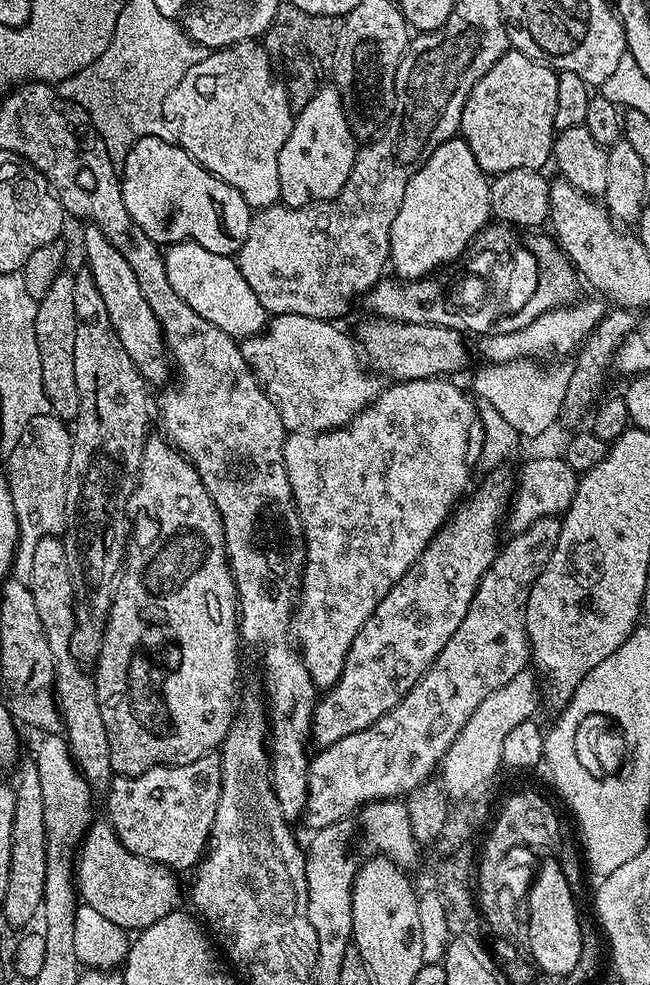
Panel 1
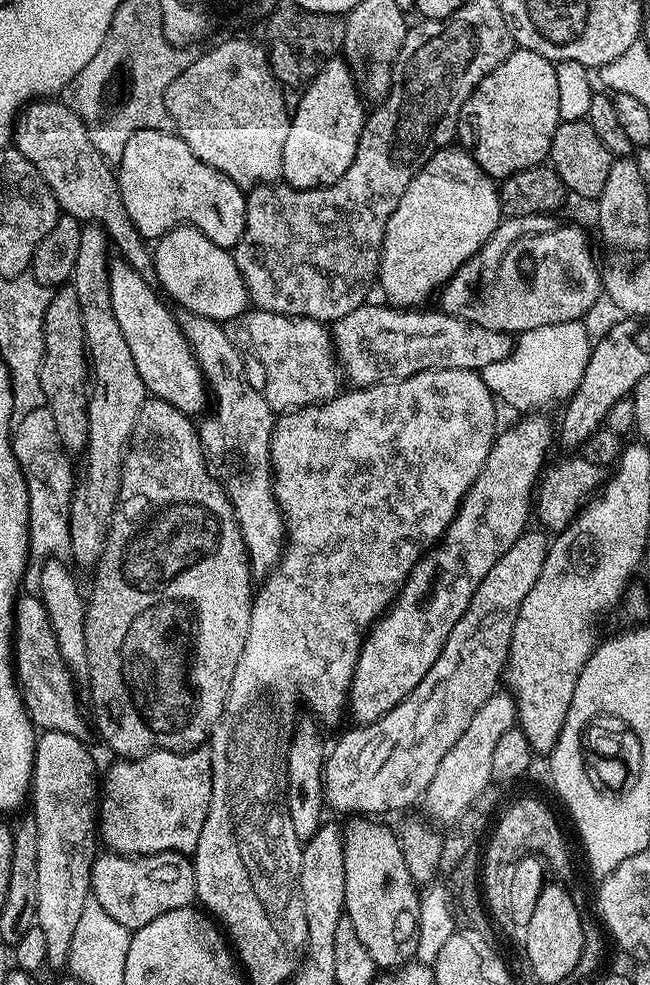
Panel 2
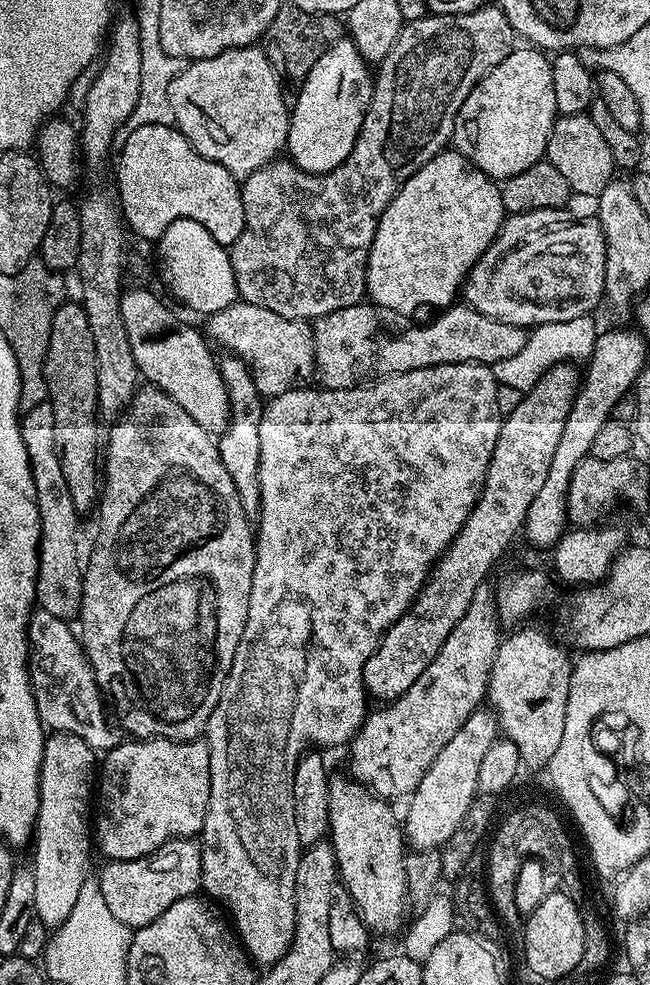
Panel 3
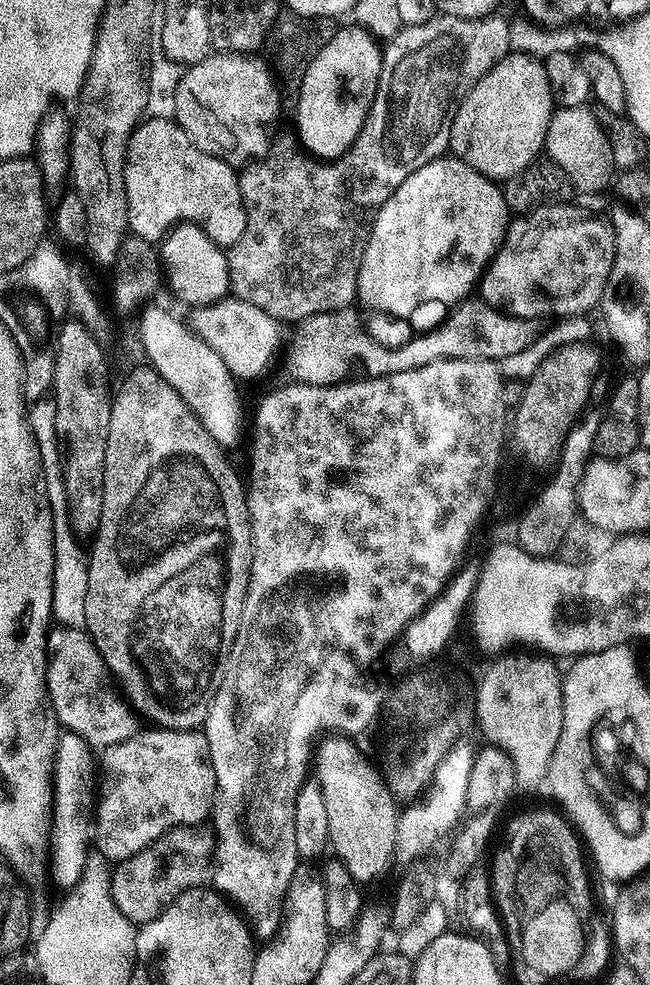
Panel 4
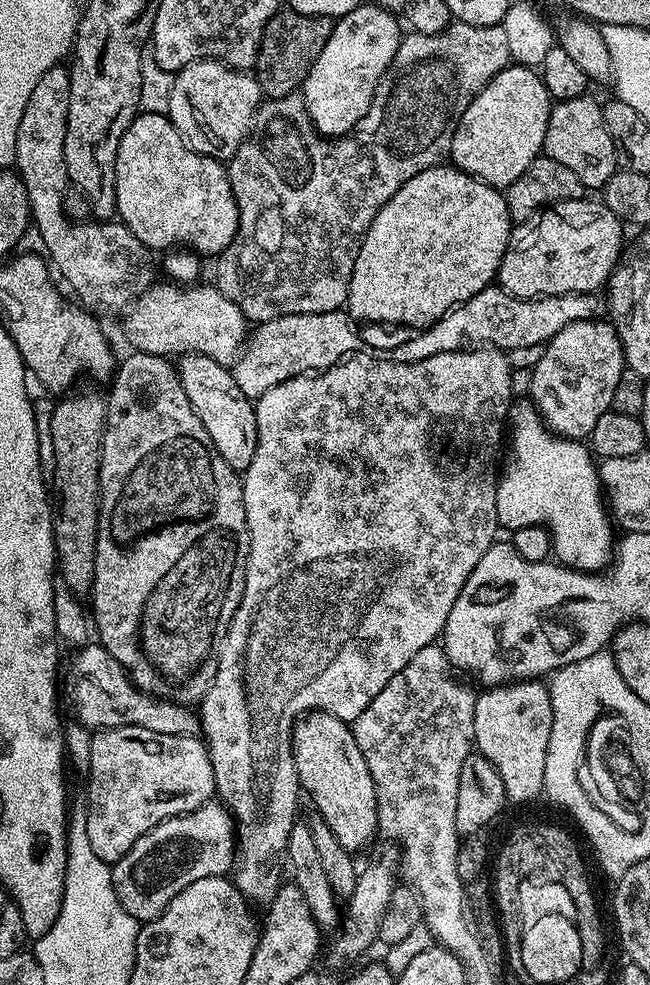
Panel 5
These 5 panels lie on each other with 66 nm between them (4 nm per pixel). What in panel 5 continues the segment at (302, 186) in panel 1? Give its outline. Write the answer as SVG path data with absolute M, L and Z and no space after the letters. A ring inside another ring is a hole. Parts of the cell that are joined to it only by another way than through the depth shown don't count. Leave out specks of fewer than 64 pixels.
M362 2L333 23L330 38L326 38L322 54L314 58L314 66L310 66L310 74L306 74L302 85L304 104L308 108L313 126L321 136L325 138L347 136L366 114L366 110L370 110L370 102L378 90L380 79L386 74L394 54L398 54L402 31L400 32L401 21L396 19L393 13L386 11L385 8L379 8L374 2Z

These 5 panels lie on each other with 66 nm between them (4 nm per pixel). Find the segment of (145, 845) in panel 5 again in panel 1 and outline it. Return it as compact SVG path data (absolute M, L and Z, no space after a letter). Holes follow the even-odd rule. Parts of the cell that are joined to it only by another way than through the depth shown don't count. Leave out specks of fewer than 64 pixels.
M107 822L93 823L84 833L74 860L74 883L79 899L125 930L148 928L181 907L176 876L165 864L156 864L128 852Z

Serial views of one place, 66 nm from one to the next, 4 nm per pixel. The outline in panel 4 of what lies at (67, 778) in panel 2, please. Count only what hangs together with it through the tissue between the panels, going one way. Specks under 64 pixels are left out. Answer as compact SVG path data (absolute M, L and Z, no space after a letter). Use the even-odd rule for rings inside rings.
M67 730L61 731L56 738L56 757L52 763L52 806L50 809L52 813L52 826L50 829L50 880L53 880L56 884L70 886L75 883L77 877L80 875L80 870L86 855L86 849L84 849L84 846L87 842L89 845L90 837L94 832L94 824L90 819L94 812L93 784L93 749L78 734L74 734Z

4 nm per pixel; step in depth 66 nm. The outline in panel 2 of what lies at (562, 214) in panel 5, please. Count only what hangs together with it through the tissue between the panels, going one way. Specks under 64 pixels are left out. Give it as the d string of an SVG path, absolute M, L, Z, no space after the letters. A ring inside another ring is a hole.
M551 215L501 219L495 234L484 243L478 253L480 269L476 276L488 288L481 290L470 316L478 326L486 326L486 330L519 334L554 323L583 321L586 317L584 315L595 306L596 299L601 299L602 272L599 267L596 269L596 260L592 257L587 234L578 228L552 228L552 220ZM523 256L528 256L532 263L532 277L525 288L524 280L520 277L520 259Z

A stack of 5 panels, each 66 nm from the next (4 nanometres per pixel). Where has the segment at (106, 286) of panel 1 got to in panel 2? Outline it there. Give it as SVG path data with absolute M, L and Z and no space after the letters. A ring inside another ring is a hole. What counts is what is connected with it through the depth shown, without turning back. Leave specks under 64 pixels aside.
M123 258L113 259L109 263L108 281L114 318L118 318L118 327L126 337L126 346L130 346L134 366L138 366L138 374L142 374L145 389L155 399L170 402L170 406L174 406L185 416L199 417L209 407L210 393L207 384L204 383L204 375L196 356L186 342L174 312L172 316L157 289L148 288L149 281L146 277L135 272Z

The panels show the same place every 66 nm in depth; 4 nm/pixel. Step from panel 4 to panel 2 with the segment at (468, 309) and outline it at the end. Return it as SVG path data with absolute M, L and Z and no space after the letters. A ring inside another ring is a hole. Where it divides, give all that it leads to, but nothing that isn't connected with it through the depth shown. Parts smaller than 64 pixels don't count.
M365 302L346 318L331 325L332 347L349 385L368 388L371 384L387 384L405 380L426 370L470 370L475 372L506 358L514 340L507 332L486 330L470 318L451 316L439 310L405 310L399 306Z

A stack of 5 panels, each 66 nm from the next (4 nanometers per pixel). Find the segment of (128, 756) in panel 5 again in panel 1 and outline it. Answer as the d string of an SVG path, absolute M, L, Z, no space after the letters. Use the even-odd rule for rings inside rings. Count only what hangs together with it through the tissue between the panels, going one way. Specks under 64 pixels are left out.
M219 755L189 764L159 764L140 776L113 775L107 788L106 820L128 852L173 870L195 869L201 863L222 790Z

